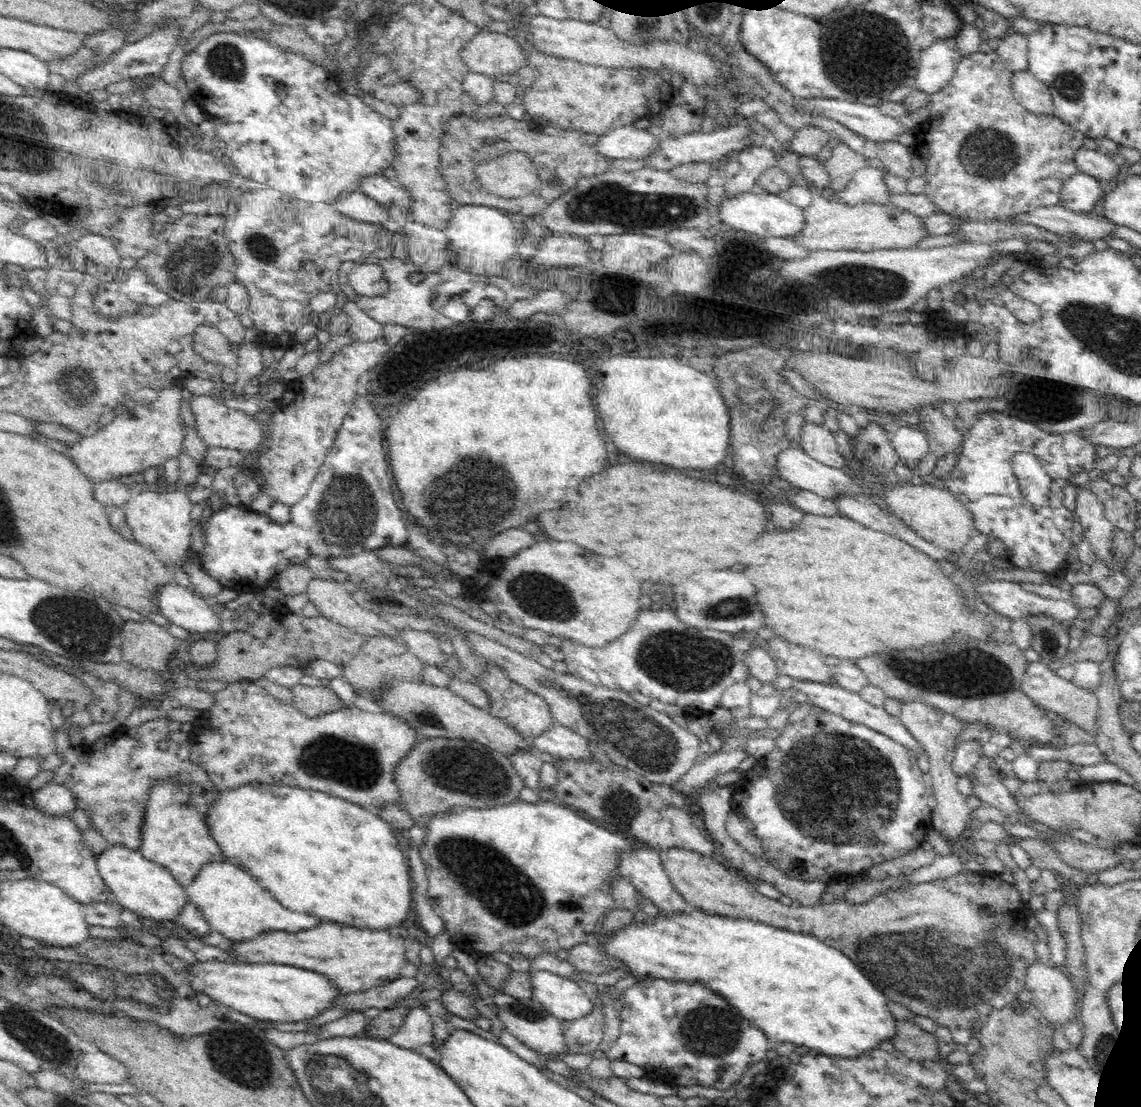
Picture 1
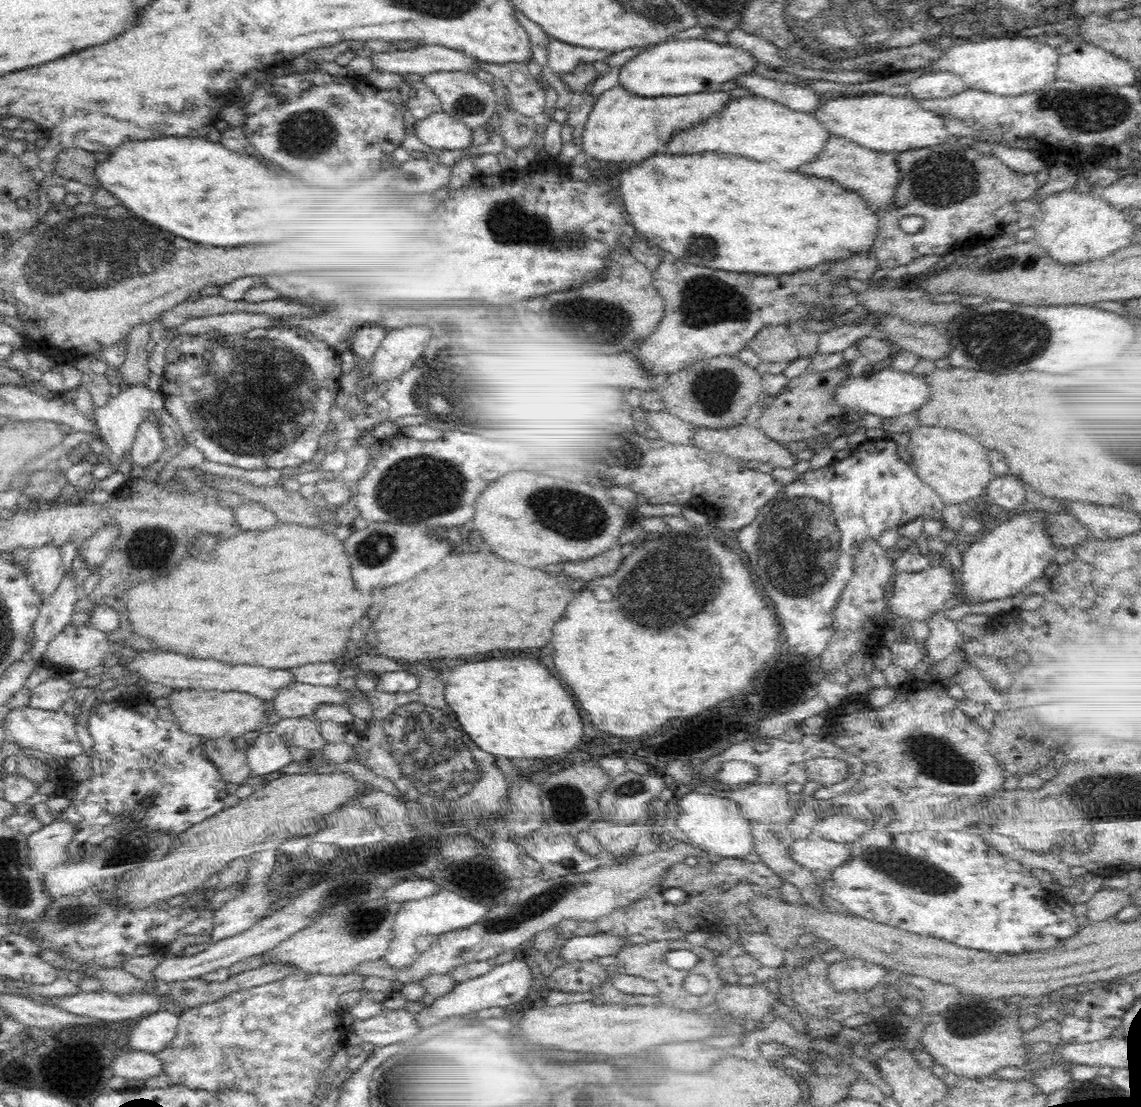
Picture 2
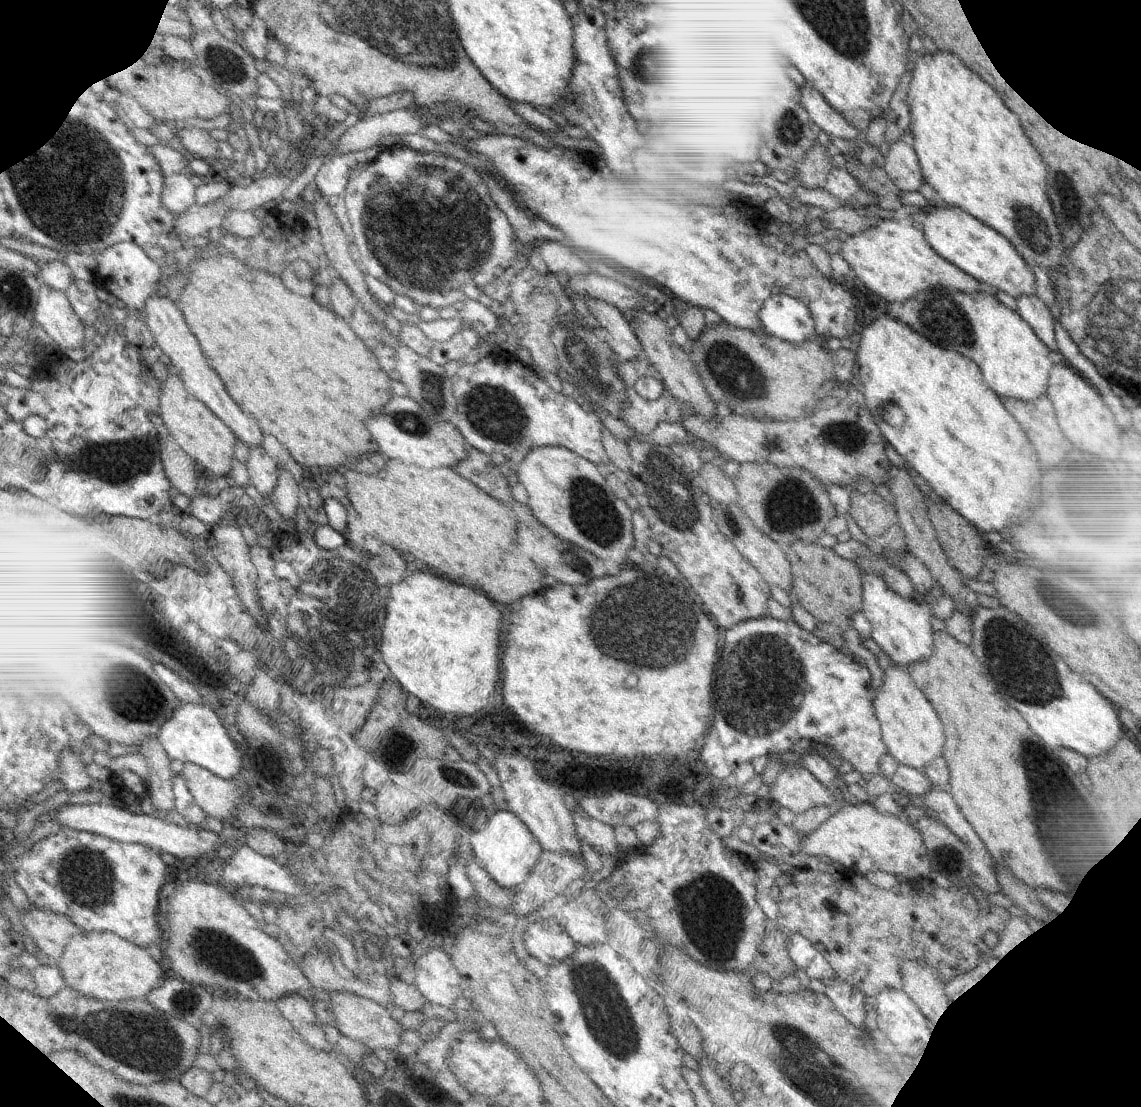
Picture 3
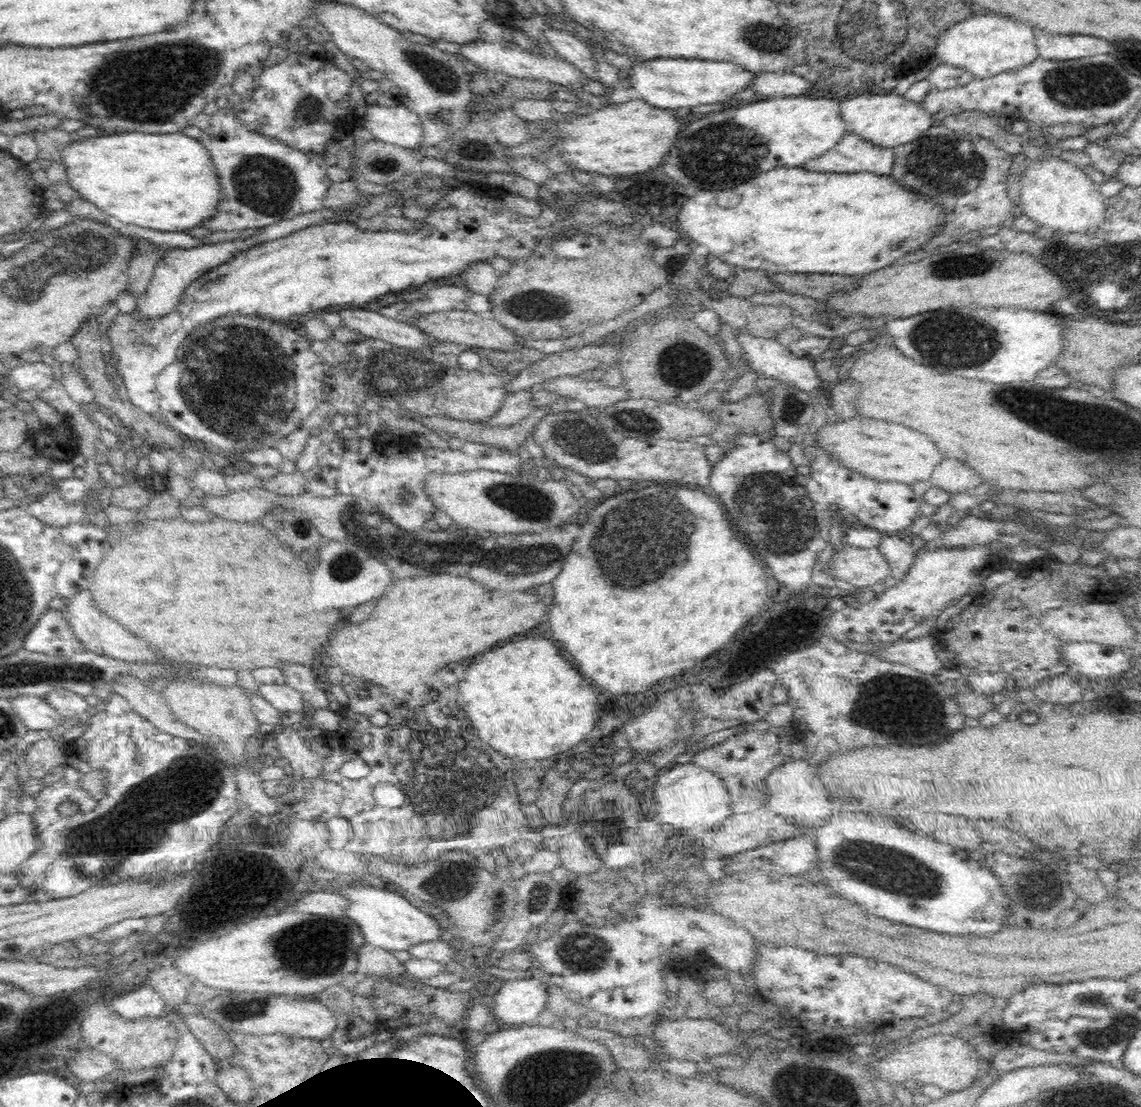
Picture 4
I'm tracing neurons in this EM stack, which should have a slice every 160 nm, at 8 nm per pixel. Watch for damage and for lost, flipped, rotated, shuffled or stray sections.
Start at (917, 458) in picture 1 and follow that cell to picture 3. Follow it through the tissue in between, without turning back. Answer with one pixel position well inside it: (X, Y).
(208, 512)

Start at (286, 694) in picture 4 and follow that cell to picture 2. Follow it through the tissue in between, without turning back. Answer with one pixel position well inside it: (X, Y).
(295, 701)

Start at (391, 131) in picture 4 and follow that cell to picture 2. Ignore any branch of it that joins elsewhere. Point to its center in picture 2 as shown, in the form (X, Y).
(441, 132)

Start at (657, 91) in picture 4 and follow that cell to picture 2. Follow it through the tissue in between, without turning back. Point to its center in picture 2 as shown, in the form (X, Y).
(678, 67)

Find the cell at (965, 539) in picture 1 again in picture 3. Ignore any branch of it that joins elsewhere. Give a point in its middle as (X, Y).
(201, 434)

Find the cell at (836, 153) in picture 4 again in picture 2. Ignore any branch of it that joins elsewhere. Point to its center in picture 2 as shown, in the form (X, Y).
(871, 173)

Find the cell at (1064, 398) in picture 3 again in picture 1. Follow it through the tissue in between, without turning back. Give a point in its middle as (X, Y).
(139, 884)

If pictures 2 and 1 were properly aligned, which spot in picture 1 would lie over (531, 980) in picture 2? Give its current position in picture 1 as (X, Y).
(733, 127)

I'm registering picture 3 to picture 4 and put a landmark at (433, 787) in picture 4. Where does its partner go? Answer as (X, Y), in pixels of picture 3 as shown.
(311, 634)

